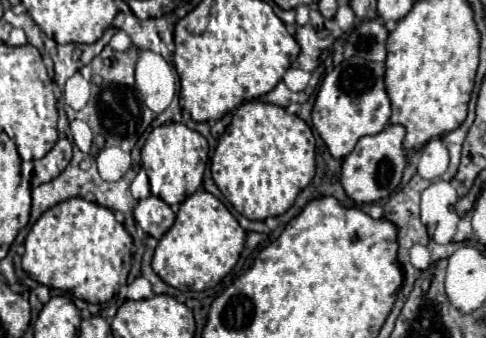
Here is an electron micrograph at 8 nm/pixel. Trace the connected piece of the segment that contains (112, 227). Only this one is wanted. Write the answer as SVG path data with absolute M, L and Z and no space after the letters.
M74 197L68 201L62 201L40 215L40 219L30 227L26 241L24 241L24 255L22 255L22 269L38 283L48 285L50 289L68 291L78 299L84 299L88 303L104 303L112 299L120 285L126 283L126 277L130 273L130 261L132 261L132 237L122 227L122 223L116 221L114 213L102 205L84 201L82 197Z

